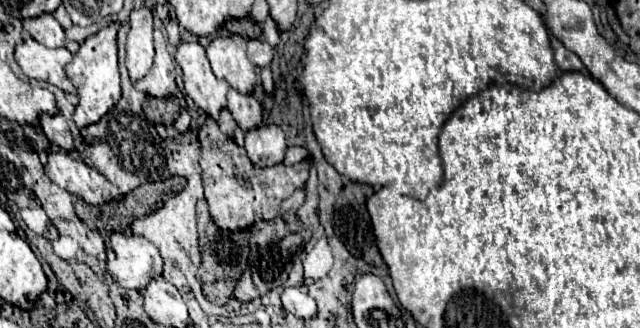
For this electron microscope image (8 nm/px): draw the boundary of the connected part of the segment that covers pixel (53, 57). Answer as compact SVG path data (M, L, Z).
M32 36L24 38L24 42L16 46L16 62L28 78L34 78L38 82L48 82L64 92L76 94L76 88L64 74L64 66L70 60L72 54L64 46L48 48L36 42Z

